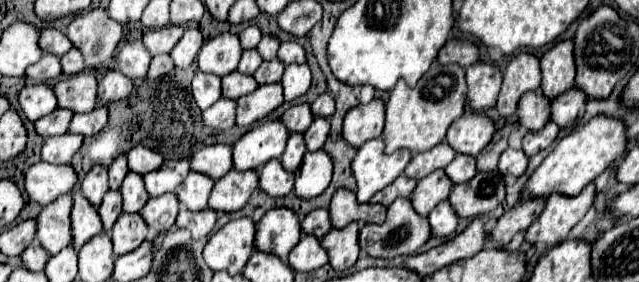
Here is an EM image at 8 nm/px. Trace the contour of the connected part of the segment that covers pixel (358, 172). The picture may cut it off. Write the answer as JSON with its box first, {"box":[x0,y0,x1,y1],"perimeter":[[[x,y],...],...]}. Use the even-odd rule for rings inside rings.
{"box":[352,140,410,204],"perimeter":[[[384,140],[366,142],[352,160],[352,174],[356,178],[356,198],[360,204],[368,202],[376,192],[394,182],[410,162],[408,150],[384,154]]]}

